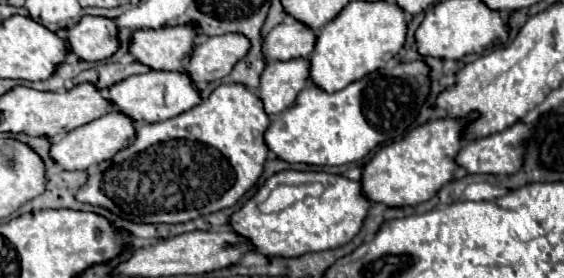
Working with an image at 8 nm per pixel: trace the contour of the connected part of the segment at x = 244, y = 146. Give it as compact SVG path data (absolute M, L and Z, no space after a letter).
M220 84L198 106L168 118L164 122L138 122L136 138L110 160L86 170L88 182L76 192L76 200L100 206L124 220L138 224L180 224L234 206L260 178L268 154L262 134L268 128L268 114L260 106L260 98L244 86Z

